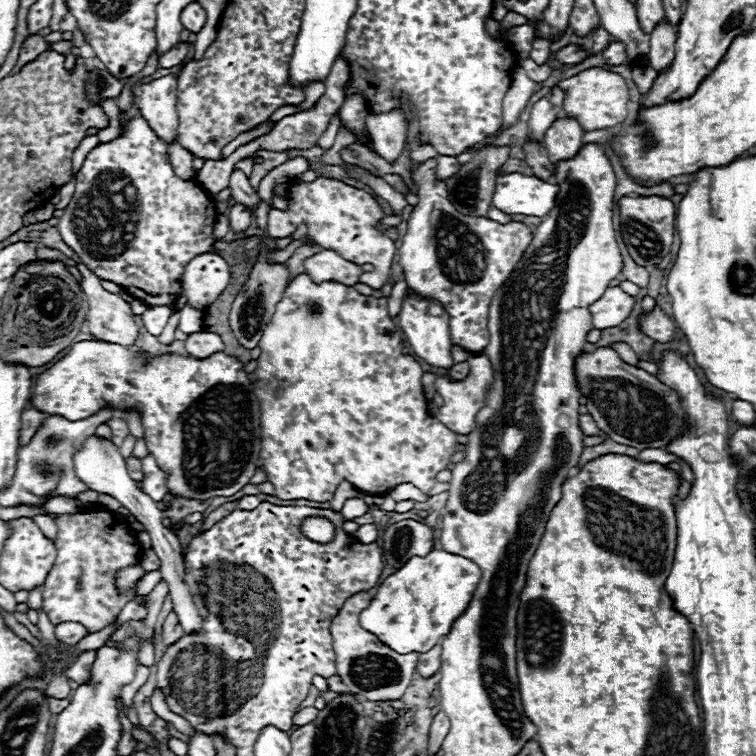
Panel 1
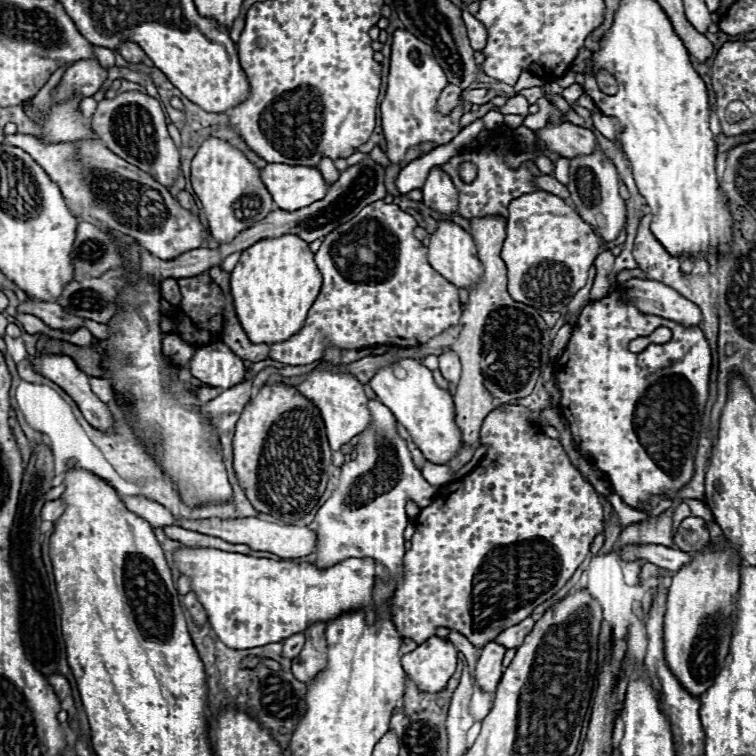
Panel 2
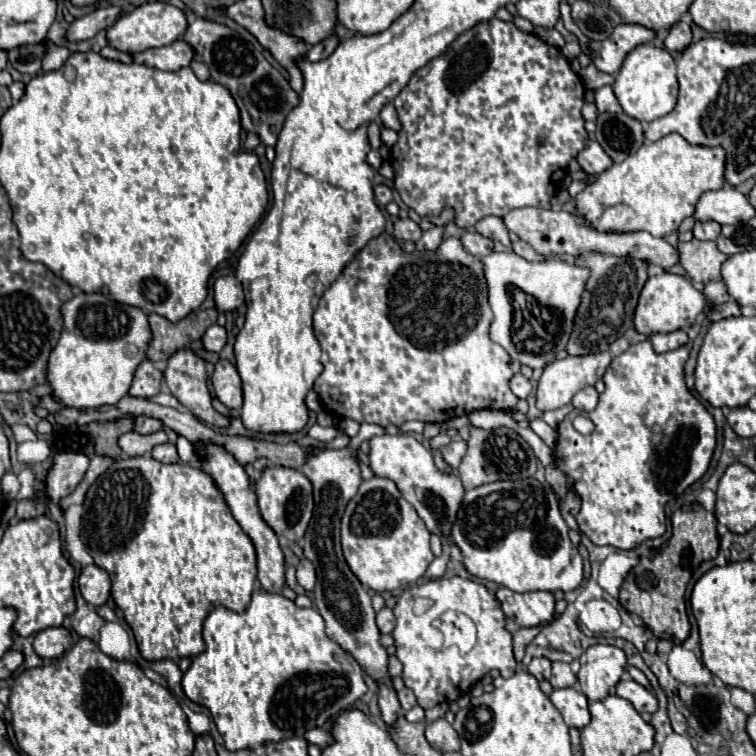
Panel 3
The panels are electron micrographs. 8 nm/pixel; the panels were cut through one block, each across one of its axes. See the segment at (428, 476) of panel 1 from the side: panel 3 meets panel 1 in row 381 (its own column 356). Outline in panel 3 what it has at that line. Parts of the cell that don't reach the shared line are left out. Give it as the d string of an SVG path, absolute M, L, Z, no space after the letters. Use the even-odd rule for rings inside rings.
M380 234L376 240L370 240L354 258L348 262L348 266L342 270L342 274L328 286L328 290L322 294L320 304L314 312L314 334L320 342L322 348L322 364L324 372L316 378L314 390L318 392L322 406L328 414L342 416L342 418L352 418L356 422L368 422L368 424L378 424L382 428L394 424L402 426L408 420L422 420L422 422L446 422L456 416L470 414L474 410L482 408L494 408L494 410L512 410L516 406L516 396L508 388L508 380L520 372L520 364L512 360L504 348L494 344L488 338L488 328L492 322L492 312L488 308L488 290L484 284L484 274L480 268L480 258L468 254L458 238L444 240L436 252L404 252L394 238Z

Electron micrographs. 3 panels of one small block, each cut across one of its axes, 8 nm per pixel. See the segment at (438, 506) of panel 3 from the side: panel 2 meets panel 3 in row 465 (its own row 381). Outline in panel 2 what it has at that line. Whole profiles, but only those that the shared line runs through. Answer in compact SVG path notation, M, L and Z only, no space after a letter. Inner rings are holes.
M402 358L390 366L378 368L370 380L378 400L392 410L396 420L404 424L420 448L422 456L432 464L446 464L462 448L460 430L454 424L452 394L436 386L432 372L412 358Z

